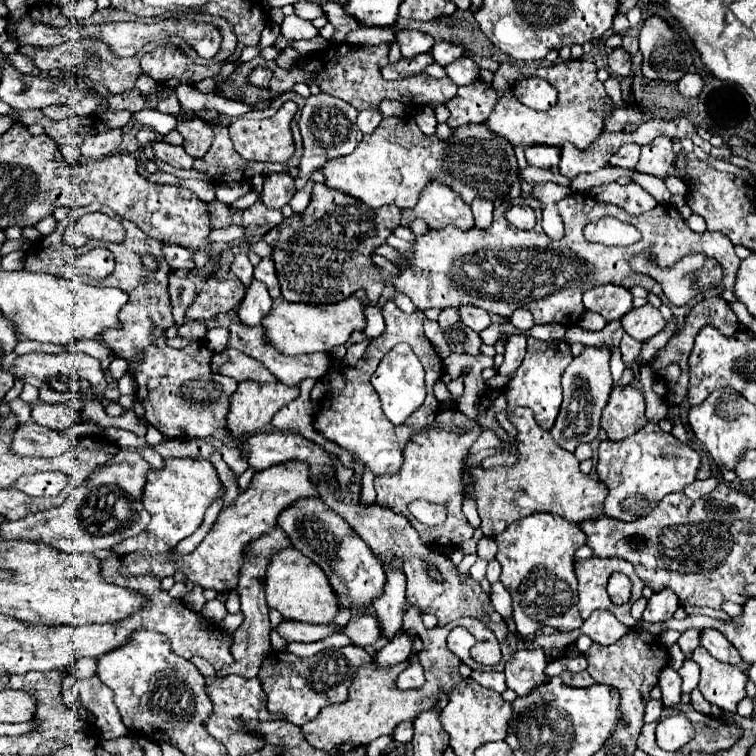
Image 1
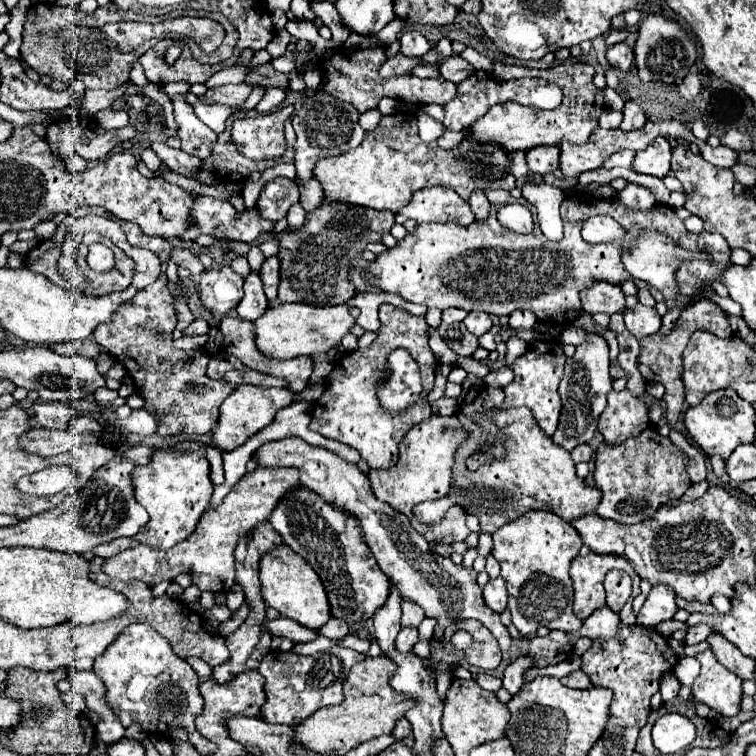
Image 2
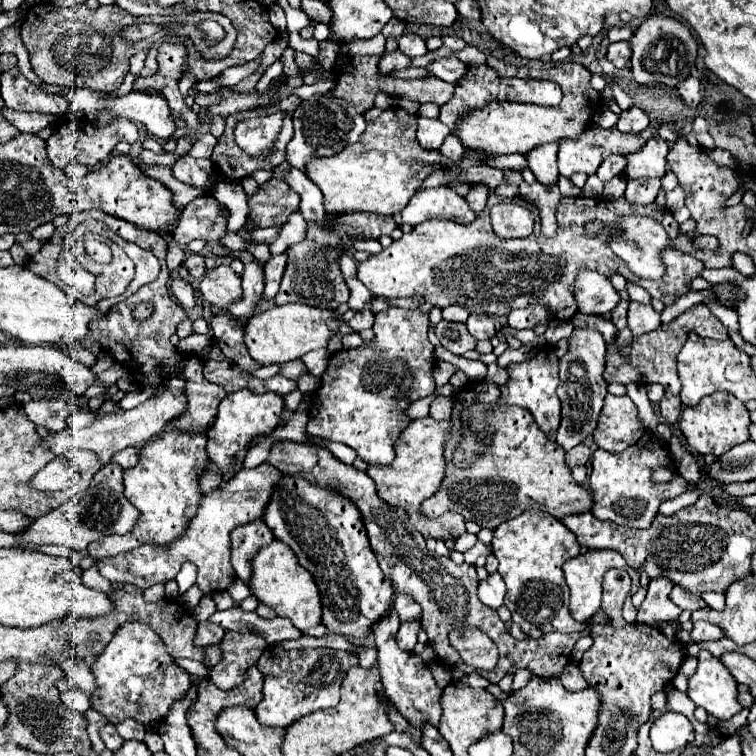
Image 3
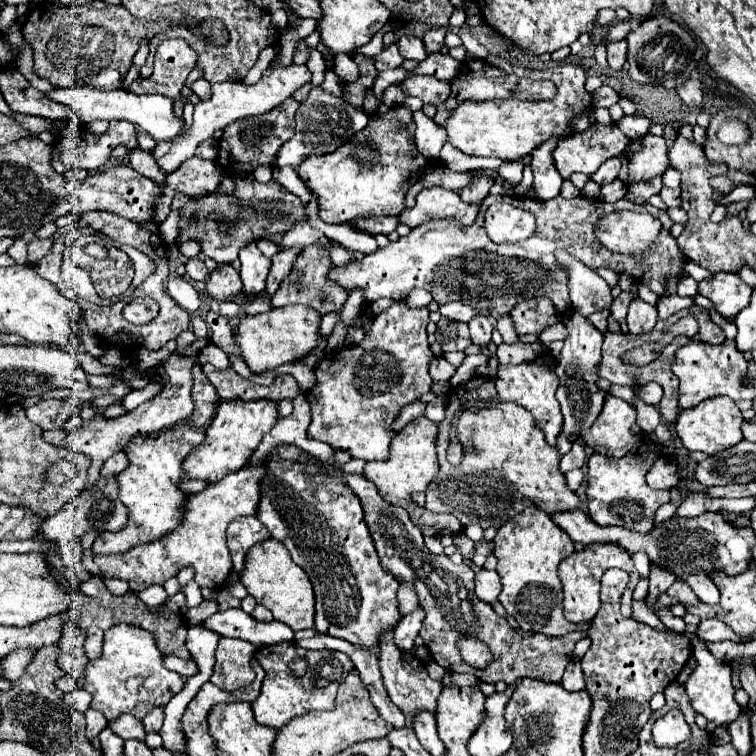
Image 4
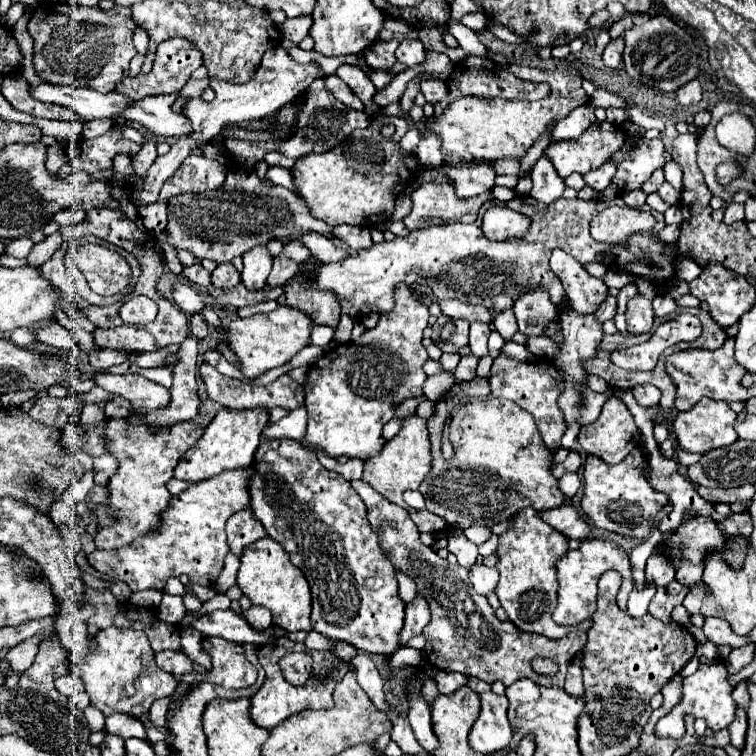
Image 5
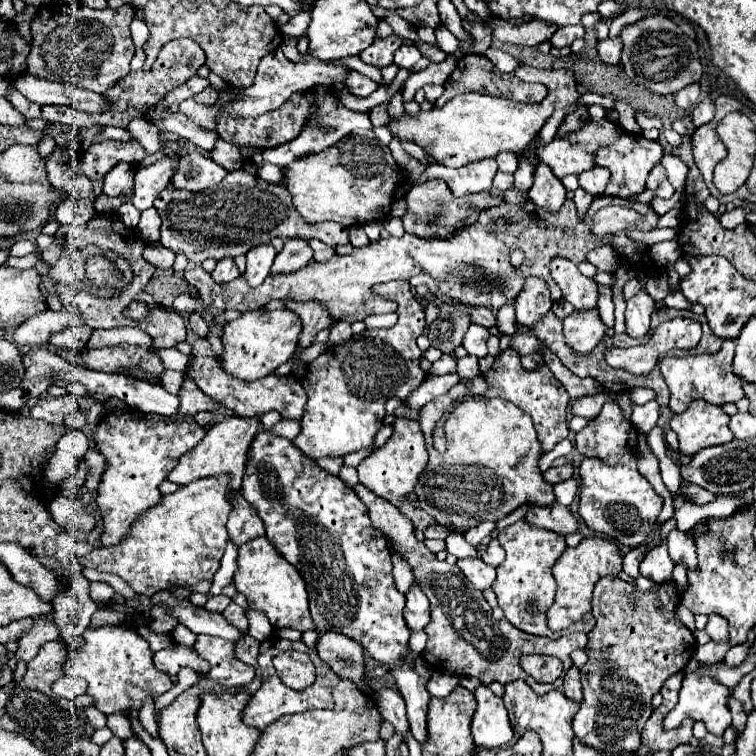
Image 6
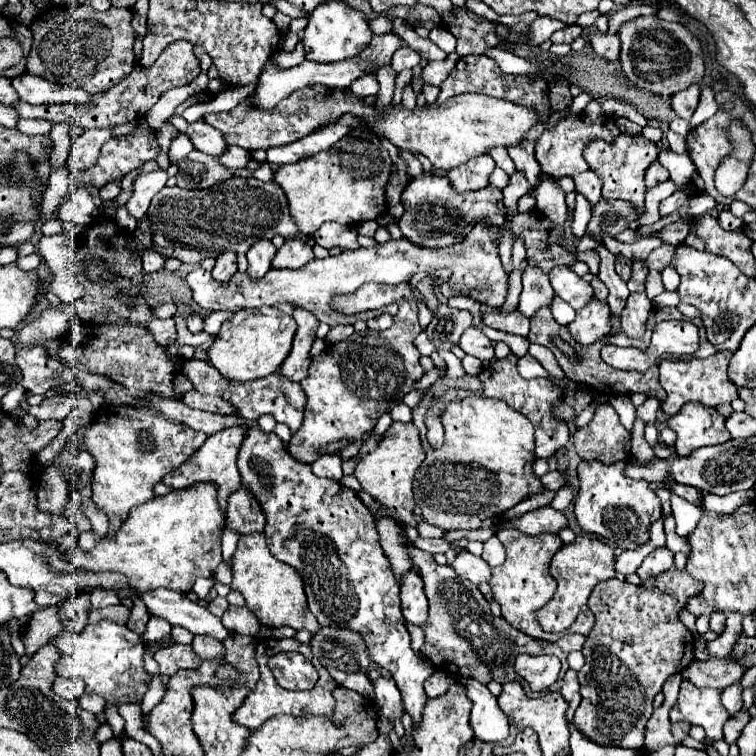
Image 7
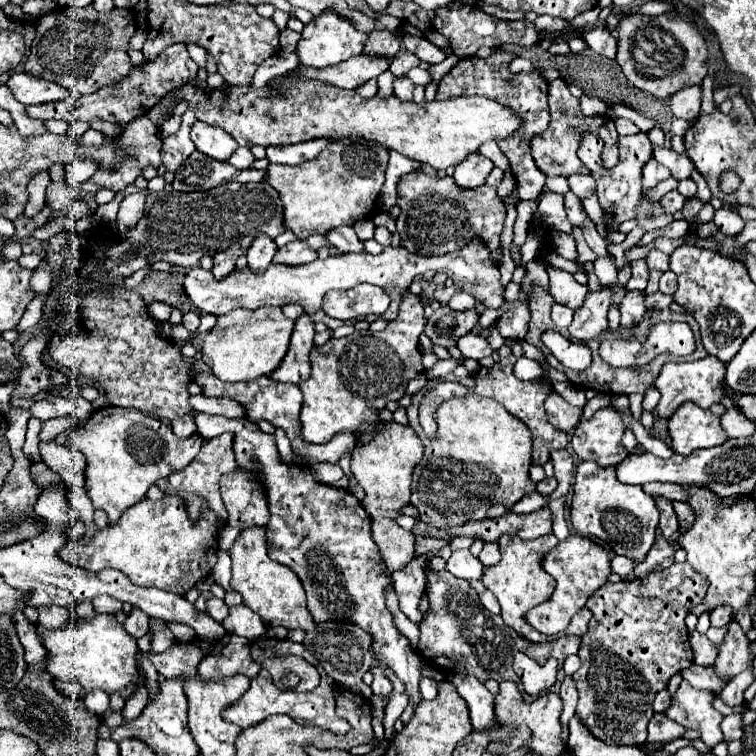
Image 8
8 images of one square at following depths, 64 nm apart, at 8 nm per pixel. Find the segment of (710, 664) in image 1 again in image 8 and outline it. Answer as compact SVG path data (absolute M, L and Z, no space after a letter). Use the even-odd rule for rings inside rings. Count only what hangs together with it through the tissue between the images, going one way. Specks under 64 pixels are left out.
M686 680L680 684L678 692L672 696L672 704L668 708L668 718L682 724L684 728L694 728L700 732L702 742L714 748L722 742L722 714L712 706L714 692L696 690Z

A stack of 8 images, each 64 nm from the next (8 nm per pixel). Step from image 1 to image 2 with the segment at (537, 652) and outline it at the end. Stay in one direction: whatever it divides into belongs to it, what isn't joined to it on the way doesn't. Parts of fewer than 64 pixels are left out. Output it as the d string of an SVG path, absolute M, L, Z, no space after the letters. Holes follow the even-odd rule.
M520 656L516 658L514 662L510 662L504 670L504 678L502 678L502 686L510 692L510 694L516 694L522 690L522 686L526 684L524 680L524 674L526 670L534 668L534 660L532 656Z

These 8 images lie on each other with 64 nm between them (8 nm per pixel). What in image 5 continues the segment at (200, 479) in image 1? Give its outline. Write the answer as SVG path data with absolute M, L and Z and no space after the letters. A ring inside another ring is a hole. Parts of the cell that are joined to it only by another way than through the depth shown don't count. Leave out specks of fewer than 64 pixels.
M126 418L108 420L106 422L106 436L108 436L108 450L112 456L120 460L120 472L112 476L108 482L112 506L118 510L120 524L112 528L104 528L96 534L94 544L98 550L118 550L132 540L150 534L162 524L162 512L170 506L172 494L166 488L166 482L174 478L174 468L184 456L188 448L192 448L204 434L200 426L192 426L194 422L180 422L168 428L148 428L148 426L128 426Z

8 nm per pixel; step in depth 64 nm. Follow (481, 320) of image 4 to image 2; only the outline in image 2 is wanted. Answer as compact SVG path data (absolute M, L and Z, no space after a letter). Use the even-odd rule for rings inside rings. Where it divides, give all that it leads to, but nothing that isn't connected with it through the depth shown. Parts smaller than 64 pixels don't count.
M468 312L468 316L464 318L464 324L476 336L482 336L492 328L492 320L484 312Z

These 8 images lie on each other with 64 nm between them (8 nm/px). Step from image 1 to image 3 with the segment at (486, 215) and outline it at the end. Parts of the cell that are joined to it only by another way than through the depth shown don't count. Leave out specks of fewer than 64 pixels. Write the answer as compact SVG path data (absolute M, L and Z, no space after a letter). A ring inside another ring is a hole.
M476 184L476 186L472 186L472 190L468 192L466 202L470 204L470 208L472 208L476 214L482 214L484 208L486 208L486 198L488 198L488 188L486 188L484 184Z

